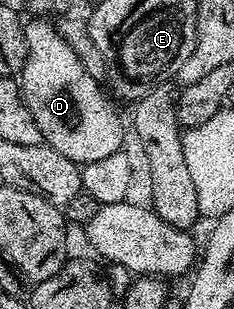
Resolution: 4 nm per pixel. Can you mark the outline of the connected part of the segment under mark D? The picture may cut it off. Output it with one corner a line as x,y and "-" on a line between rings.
27,20
25,27
28,55
20,74
22,98
26,101
28,111
32,111
36,127
40,127
43,142
60,151
60,155
78,162
79,166
96,163
96,159
104,159
119,152
123,148
122,121
118,118
117,111
110,106
111,98
102,94
103,86
96,79
92,79
88,71
84,71
84,63
76,59
76,51
72,51
72,47
64,43
64,39
49,20

